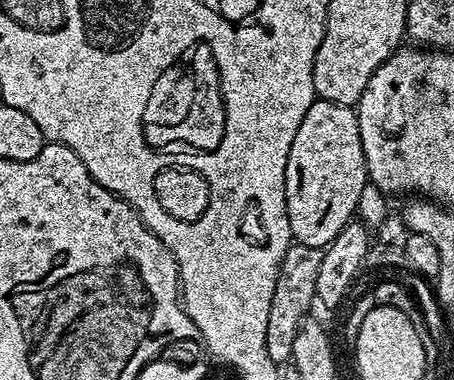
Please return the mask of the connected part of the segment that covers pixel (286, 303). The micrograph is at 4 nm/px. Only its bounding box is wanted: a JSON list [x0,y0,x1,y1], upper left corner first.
[266,243,322,362]

